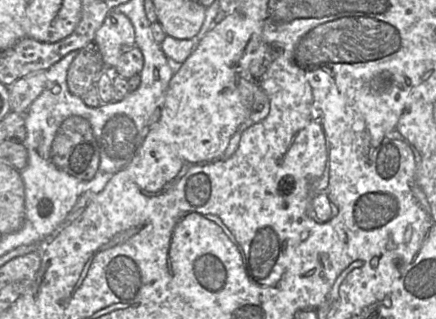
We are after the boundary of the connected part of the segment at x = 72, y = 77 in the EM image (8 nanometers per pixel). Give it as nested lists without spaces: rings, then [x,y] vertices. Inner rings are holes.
[[[94,42],[78,50],[70,64],[66,76],[67,87],[71,94],[81,97],[91,86],[96,85],[99,75],[105,71],[101,54]]]

